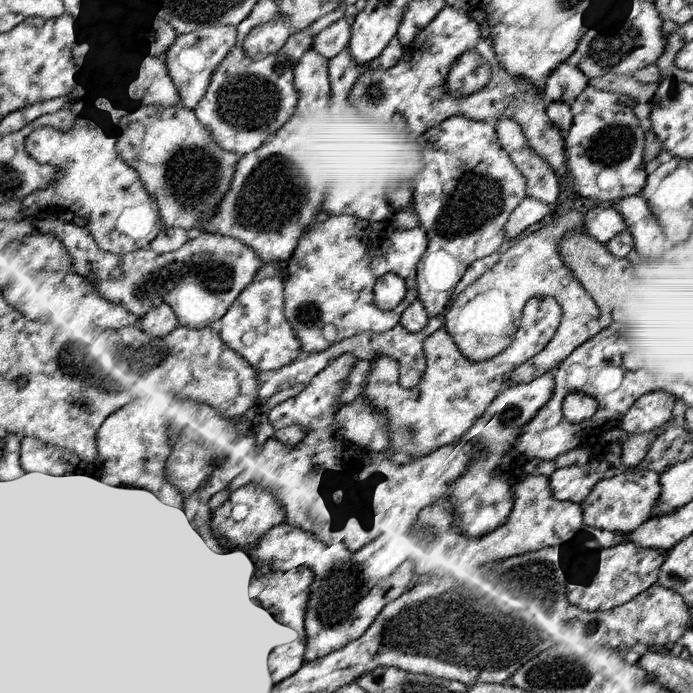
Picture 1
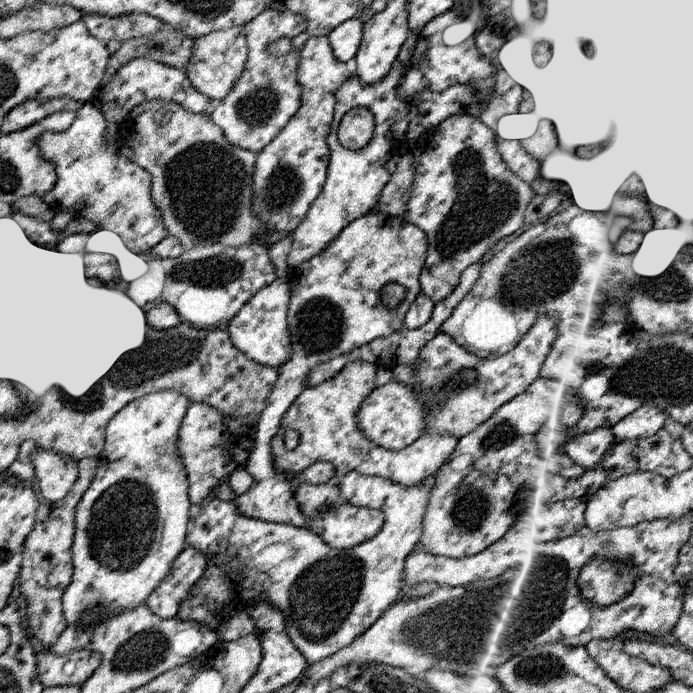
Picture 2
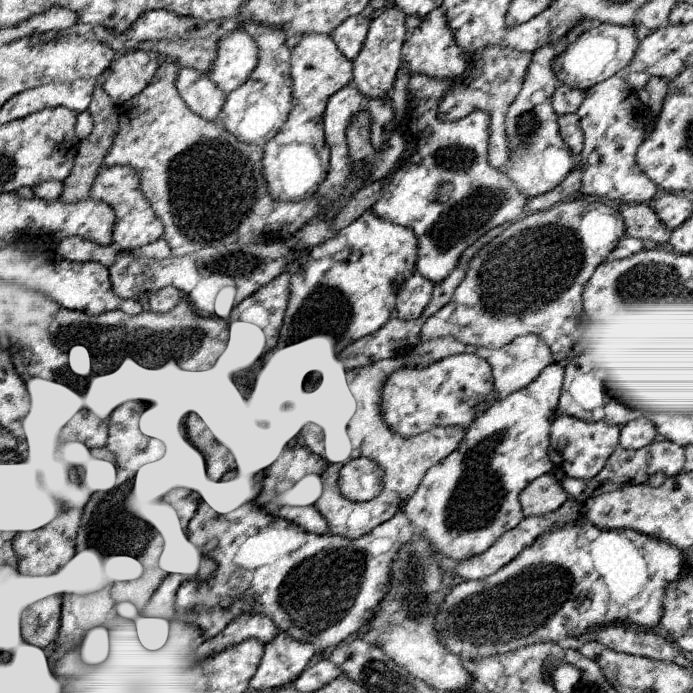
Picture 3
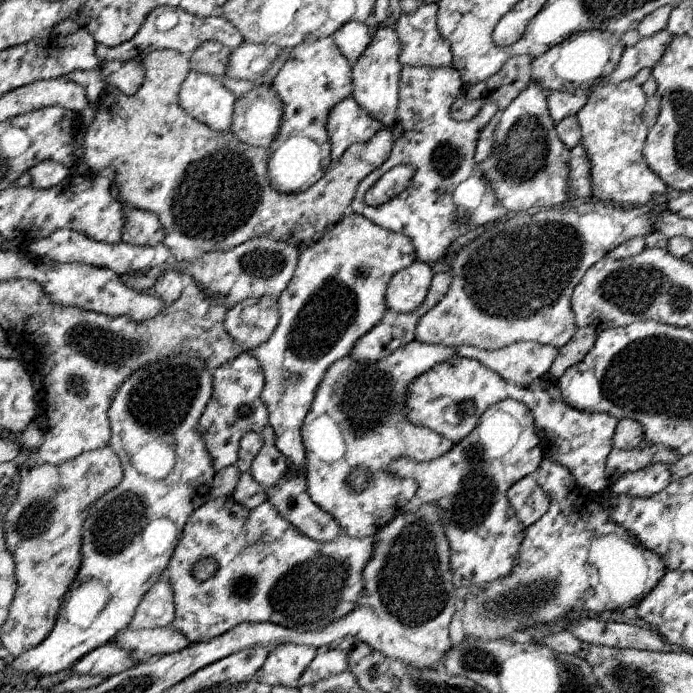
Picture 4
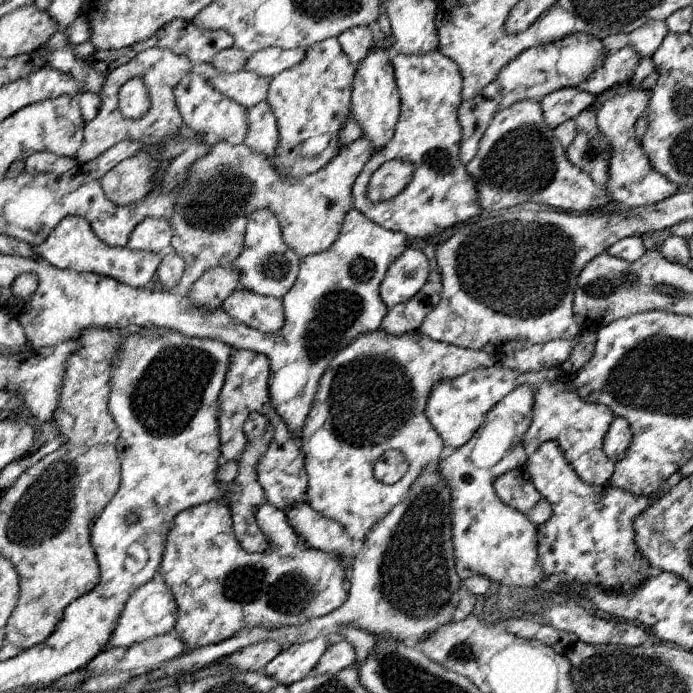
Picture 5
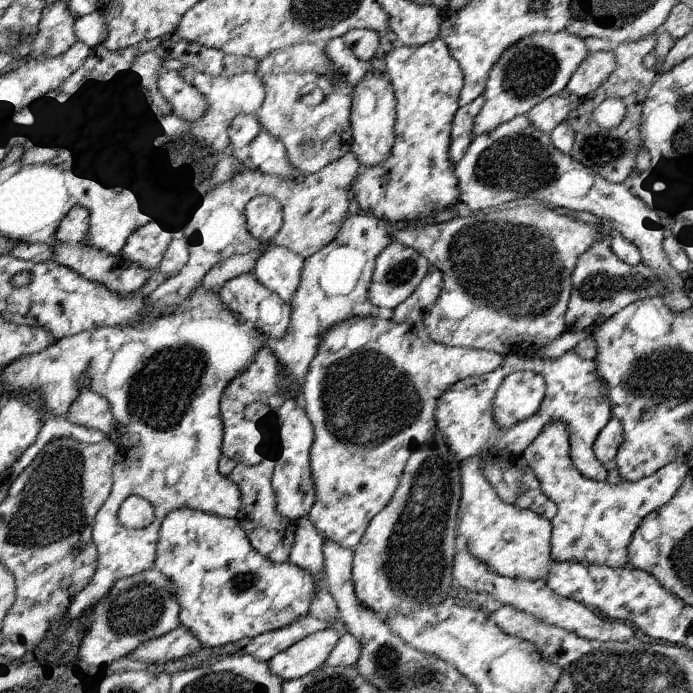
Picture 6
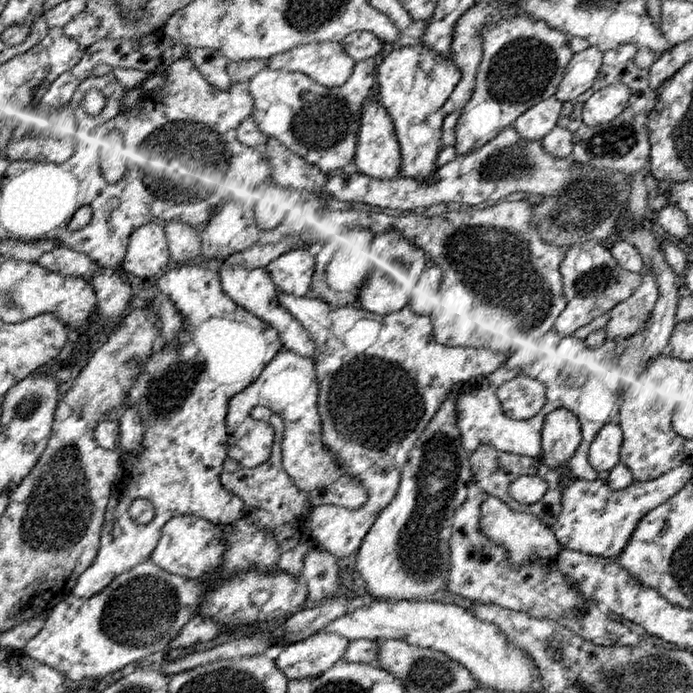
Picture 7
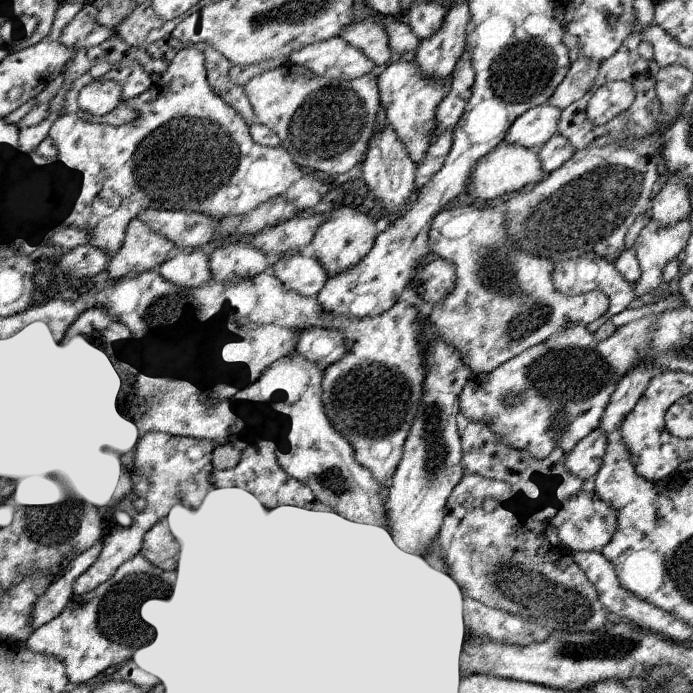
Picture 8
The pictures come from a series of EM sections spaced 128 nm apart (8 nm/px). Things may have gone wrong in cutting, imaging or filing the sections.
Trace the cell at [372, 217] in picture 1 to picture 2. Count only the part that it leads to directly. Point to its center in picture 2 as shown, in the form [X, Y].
[355, 180]

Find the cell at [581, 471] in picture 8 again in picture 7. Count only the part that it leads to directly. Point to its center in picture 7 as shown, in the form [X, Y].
[605, 453]

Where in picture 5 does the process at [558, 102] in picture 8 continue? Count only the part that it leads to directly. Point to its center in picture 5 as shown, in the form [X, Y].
[619, 67]

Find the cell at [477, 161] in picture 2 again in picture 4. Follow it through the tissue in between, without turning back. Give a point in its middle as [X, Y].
[449, 196]

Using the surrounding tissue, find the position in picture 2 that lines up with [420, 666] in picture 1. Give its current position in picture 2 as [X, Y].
[409, 673]

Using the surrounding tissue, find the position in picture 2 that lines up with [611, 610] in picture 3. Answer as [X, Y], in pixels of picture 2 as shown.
[613, 604]

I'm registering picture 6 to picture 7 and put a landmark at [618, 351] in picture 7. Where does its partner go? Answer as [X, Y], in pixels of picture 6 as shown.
[622, 352]

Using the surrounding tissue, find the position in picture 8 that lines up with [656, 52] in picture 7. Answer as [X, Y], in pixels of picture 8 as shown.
[660, 53]

